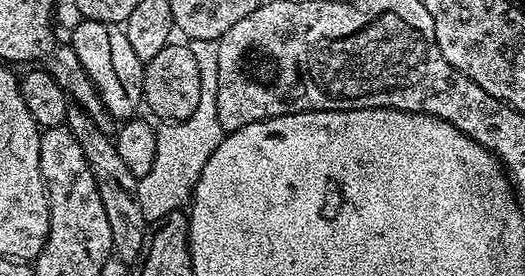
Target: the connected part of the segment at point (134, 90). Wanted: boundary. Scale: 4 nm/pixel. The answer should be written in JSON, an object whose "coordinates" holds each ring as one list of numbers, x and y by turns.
{"coordinates":[[83,19,72,30,72,36,74,36,73,58,86,70,88,77,96,85,96,89,102,95,106,112,111,117,118,118,119,115,119,120,122,121,135,118,144,103,142,97,144,64,140,61,140,57,136,57,132,45,128,45,125,30,116,23]]}

